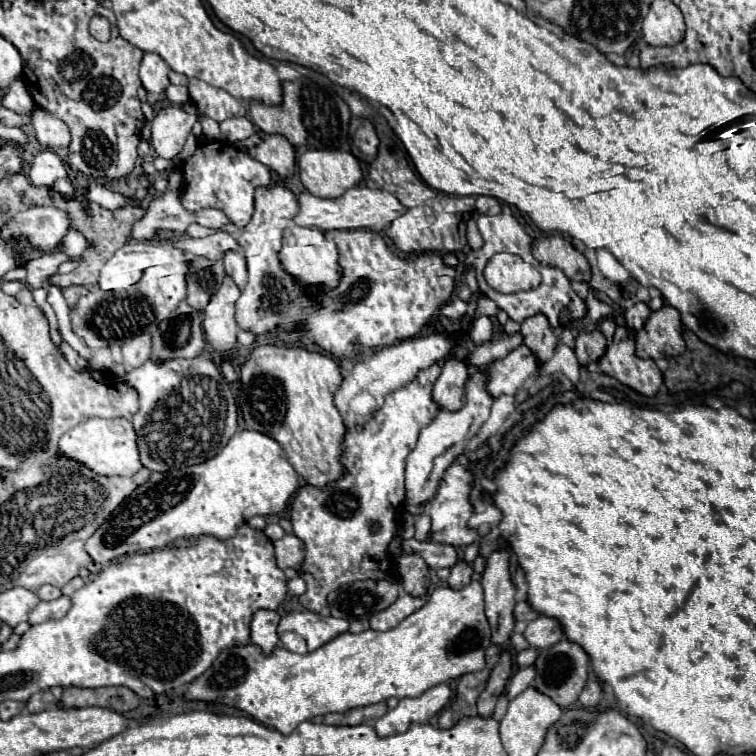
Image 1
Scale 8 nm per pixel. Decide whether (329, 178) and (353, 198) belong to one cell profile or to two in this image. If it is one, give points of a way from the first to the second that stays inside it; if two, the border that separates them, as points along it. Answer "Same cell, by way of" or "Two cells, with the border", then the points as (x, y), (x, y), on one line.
Two cells, with the border (305, 190), (309, 191), (312, 195), (320, 197), (320, 199), (338, 199), (348, 189), (362, 184)

